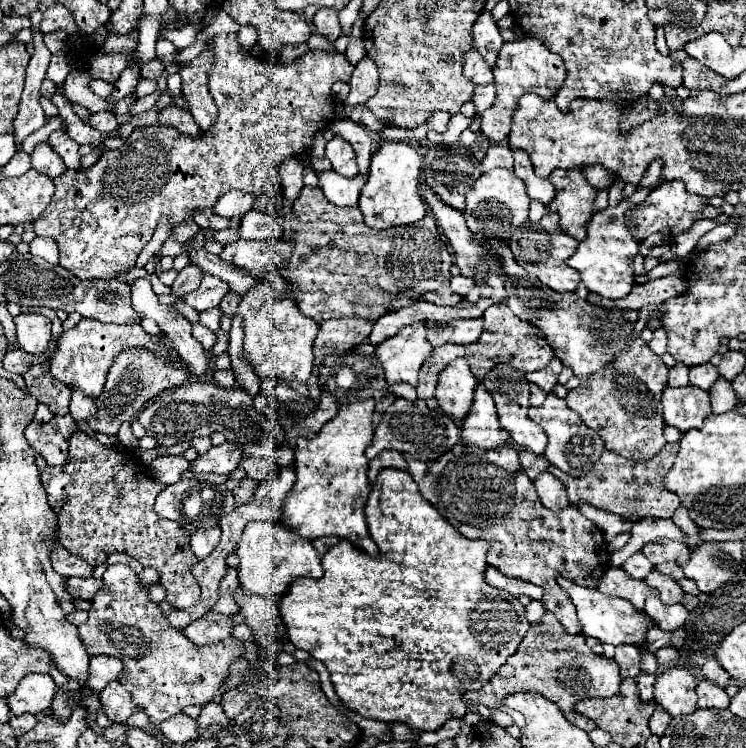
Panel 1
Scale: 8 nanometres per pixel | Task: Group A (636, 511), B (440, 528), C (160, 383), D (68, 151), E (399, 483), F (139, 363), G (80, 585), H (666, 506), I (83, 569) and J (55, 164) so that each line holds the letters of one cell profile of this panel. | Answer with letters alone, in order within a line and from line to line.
A H
B E
C F
D
G
I
J

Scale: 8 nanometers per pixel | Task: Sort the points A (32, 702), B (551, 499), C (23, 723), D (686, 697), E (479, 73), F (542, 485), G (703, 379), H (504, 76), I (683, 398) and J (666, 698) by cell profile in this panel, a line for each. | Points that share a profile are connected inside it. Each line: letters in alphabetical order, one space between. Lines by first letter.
A
B F
C
D J
E
G
H
I

